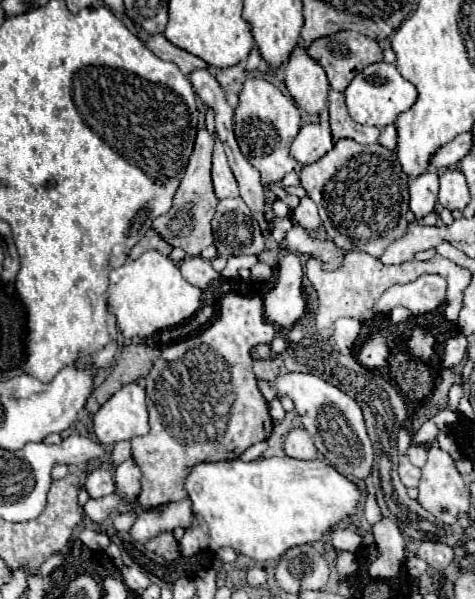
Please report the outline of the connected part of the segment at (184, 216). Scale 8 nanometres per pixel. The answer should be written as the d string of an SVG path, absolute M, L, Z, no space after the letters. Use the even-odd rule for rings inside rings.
M200 127L196 133L196 143L194 143L194 151L192 157L188 161L188 167L184 171L184 177L180 181L180 187L174 195L174 205L168 213L160 215L152 227L172 245L172 247L180 247L184 249L188 255L196 257L202 253L202 249L206 249L208 245L214 243L212 237L212 227L210 221L214 217L214 209L216 209L216 195L214 195L214 187L212 187L212 177L210 177L210 169L212 169L212 149L216 143L216 133L210 133L206 127Z

